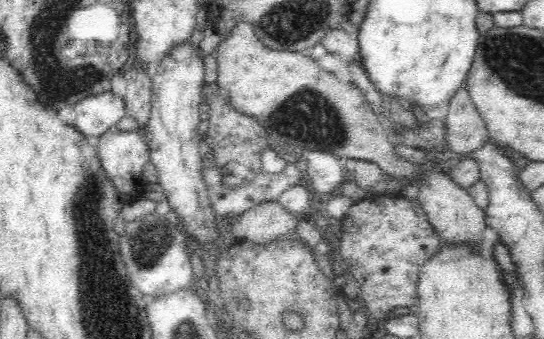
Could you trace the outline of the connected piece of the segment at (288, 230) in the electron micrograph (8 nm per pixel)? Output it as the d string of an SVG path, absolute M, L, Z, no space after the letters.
M267 201L242 211L228 234L234 237L235 242L249 240L266 245L270 241L293 236L299 220L277 201Z

